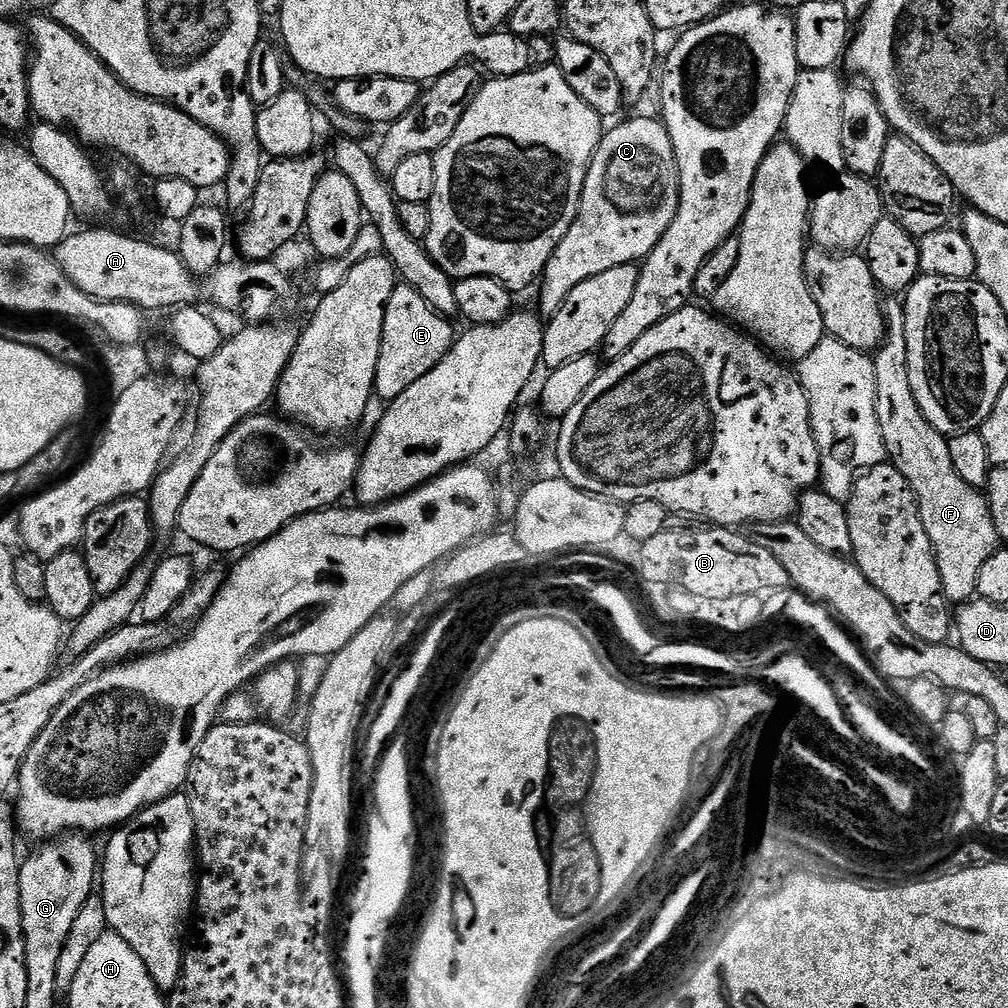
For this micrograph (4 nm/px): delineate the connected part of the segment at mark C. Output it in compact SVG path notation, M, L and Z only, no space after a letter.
M629 119L601 135L594 158L588 164L578 214L538 281L541 317L558 314L570 290L586 282L586 278L614 270L614 266L643 262L678 214L680 171L670 134L659 119Z

